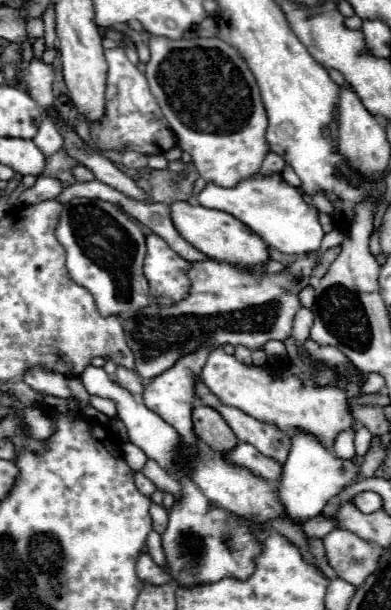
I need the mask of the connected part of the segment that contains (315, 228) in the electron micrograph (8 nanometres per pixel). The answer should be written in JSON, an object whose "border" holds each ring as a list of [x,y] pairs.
{"border":[[[260,174],[248,180],[242,180],[234,188],[222,188],[216,184],[208,184],[198,196],[196,202],[222,210],[244,222],[254,234],[258,234],[270,248],[276,248],[284,254],[302,256],[312,250],[320,248],[324,230],[318,222],[318,210],[314,206],[308,206],[302,200],[302,192],[298,192],[294,186],[288,186],[280,176],[262,178]]]}

